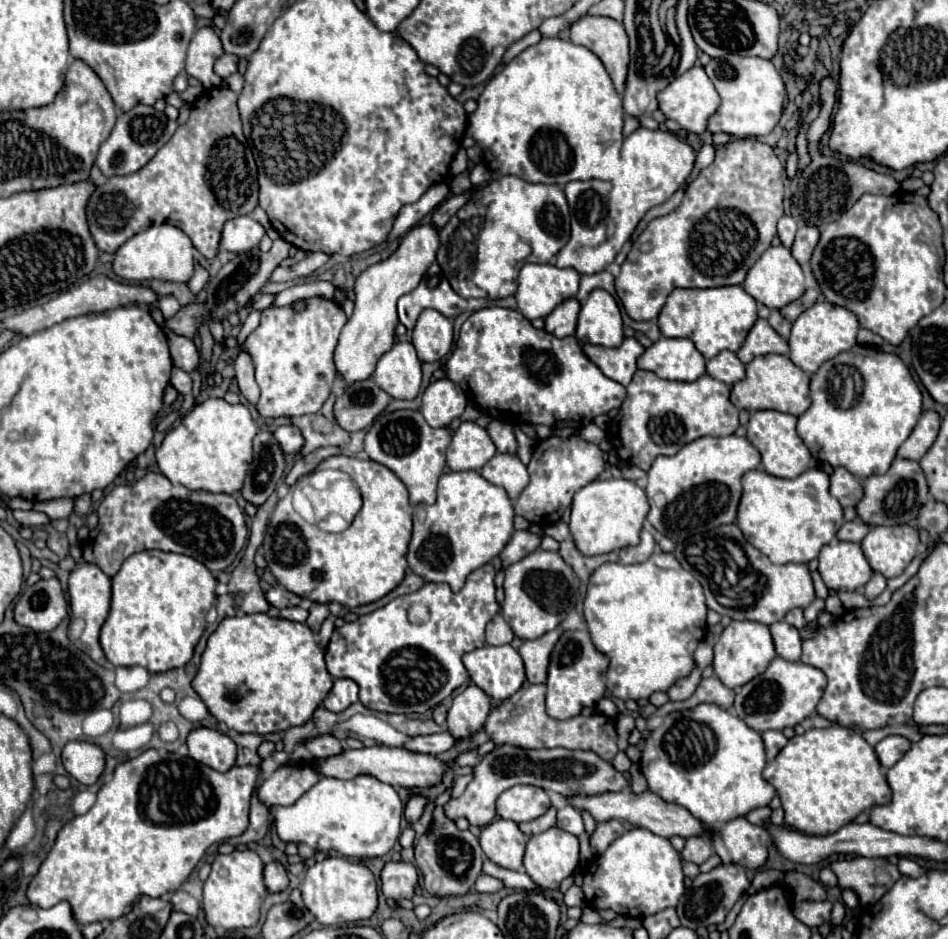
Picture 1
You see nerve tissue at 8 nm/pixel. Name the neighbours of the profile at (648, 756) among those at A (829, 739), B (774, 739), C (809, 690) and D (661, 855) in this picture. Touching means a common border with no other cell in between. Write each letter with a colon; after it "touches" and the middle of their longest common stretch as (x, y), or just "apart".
A: touches (768, 781)
B: touches (763, 746)
C: touches (744, 722)
D: apart

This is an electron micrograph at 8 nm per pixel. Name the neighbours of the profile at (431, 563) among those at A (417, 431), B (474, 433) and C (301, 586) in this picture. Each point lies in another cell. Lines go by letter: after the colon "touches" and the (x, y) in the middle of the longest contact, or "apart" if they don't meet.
A: touches (435, 494)
B: touches (466, 470)
C: touches (406, 553)

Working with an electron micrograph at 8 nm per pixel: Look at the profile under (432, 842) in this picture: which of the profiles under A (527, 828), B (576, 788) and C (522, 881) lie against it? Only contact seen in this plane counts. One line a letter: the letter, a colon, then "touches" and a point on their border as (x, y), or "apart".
A: apart
B: touches (448, 818)
C: touches (482, 865)

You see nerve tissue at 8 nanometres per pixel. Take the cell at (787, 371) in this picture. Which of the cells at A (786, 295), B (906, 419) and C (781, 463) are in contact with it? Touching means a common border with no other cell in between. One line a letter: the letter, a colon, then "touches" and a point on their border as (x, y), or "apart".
A: apart
B: touches (809, 396)
C: touches (775, 409)

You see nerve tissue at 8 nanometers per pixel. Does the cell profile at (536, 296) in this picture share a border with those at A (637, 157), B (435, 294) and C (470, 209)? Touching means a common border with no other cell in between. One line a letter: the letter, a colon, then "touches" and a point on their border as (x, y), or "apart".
A: touches (566, 267)
B: apart
C: touches (521, 266)

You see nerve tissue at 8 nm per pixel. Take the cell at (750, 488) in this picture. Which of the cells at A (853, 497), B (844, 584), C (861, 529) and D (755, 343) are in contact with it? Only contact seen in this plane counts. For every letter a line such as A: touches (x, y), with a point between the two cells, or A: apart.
A: touches (833, 495)
B: touches (824, 545)
C: touches (838, 528)
D: apart

